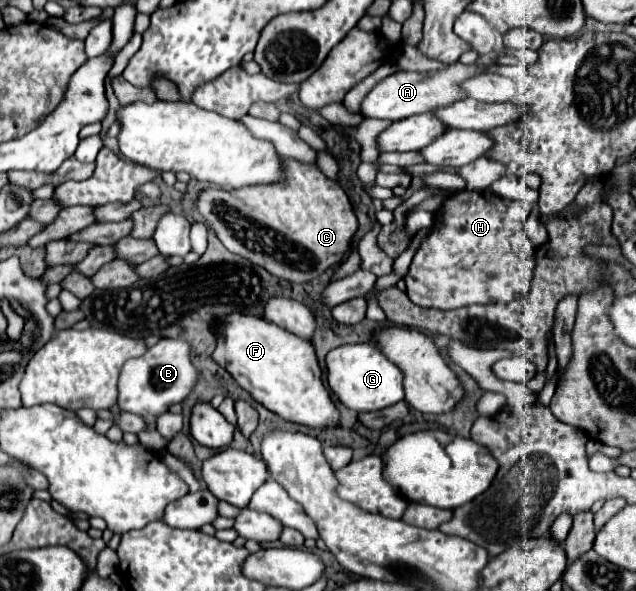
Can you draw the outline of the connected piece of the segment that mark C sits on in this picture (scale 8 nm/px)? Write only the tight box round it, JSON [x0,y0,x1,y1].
[195,158,357,282]

